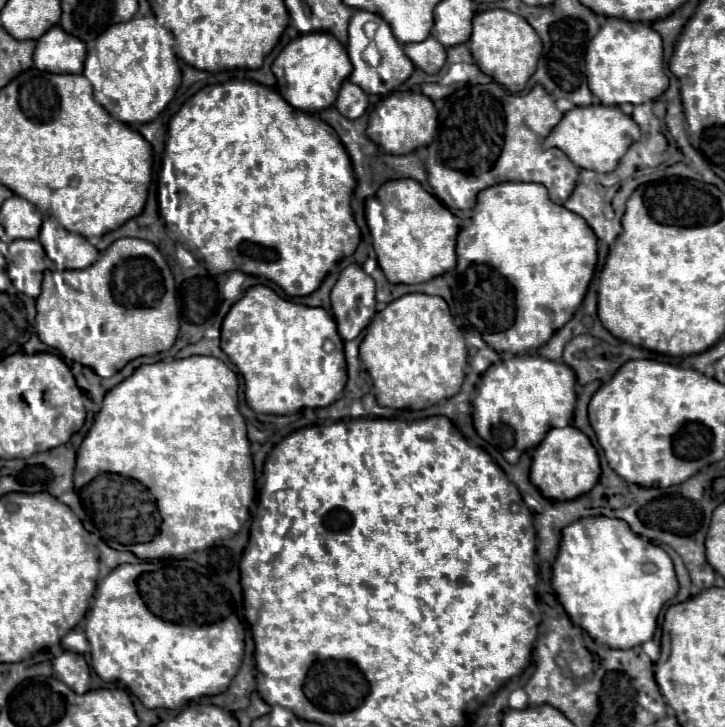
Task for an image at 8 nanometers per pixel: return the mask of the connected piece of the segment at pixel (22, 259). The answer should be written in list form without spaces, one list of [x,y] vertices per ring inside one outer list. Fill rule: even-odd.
[[[37,240],[9,244],[7,274],[19,292],[37,298],[41,294],[44,272],[54,269],[54,263],[47,257],[43,246]]]

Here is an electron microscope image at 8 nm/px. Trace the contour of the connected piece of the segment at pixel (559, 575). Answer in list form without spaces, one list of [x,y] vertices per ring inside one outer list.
[[[605,516],[581,518],[563,530],[551,584],[571,622],[611,648],[633,648],[651,640],[659,610],[679,590],[669,554],[631,534],[625,522]]]

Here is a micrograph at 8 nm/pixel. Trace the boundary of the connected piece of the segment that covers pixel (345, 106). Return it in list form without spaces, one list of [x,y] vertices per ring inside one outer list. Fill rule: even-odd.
[[[343,82],[335,108],[345,116],[345,118],[359,118],[365,114],[367,110],[367,94],[363,90],[359,90],[359,86],[355,86],[353,82]]]

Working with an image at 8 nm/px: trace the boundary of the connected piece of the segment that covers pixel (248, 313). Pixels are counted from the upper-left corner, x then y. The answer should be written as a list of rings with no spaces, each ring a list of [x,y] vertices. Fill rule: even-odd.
[[[253,286],[253,288],[249,288],[245,292],[245,296],[231,306],[231,310],[227,312],[227,316],[223,320],[223,326],[221,326],[221,350],[229,356],[229,360],[243,374],[247,404],[249,404],[249,408],[253,412],[259,412],[259,414],[295,414],[295,412],[299,412],[303,408],[323,408],[323,406],[329,406],[329,404],[333,404],[335,400],[341,398],[343,388],[345,388],[345,382],[347,382],[347,364],[345,364],[345,354],[343,354],[343,340],[337,334],[337,326],[335,326],[333,316],[327,310],[323,310],[323,308],[309,308],[309,306],[303,306],[303,304],[295,304],[291,300],[285,300],[279,294],[275,294],[275,290],[271,290],[267,286]],[[325,340],[331,340],[335,344],[335,350],[333,352],[325,352],[323,350],[323,342]]]

